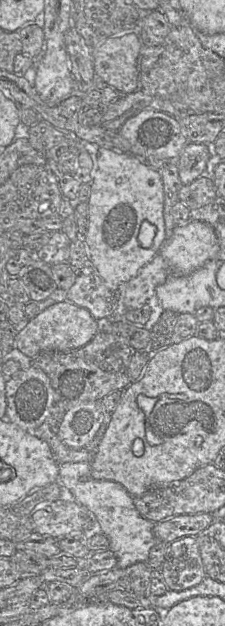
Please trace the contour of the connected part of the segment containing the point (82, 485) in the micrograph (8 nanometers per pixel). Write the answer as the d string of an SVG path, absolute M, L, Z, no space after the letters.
M89 462L62 463L59 482L98 521L102 532L109 539L109 549L116 557L116 566L123 569L135 563L147 562L149 553L156 543L153 533L155 523L142 517L132 497L119 483L111 480L96 480L91 476Z

